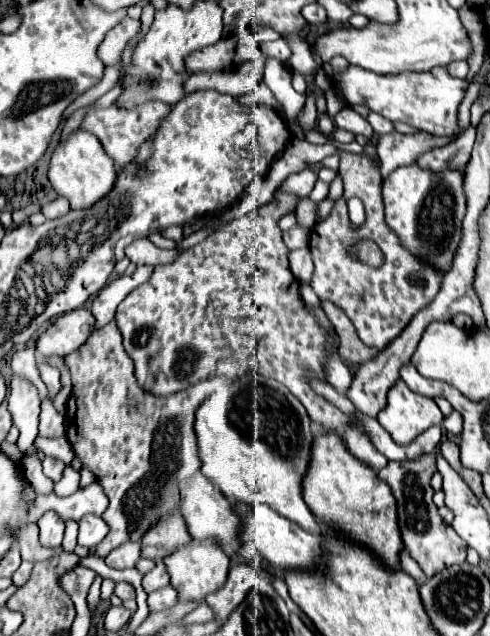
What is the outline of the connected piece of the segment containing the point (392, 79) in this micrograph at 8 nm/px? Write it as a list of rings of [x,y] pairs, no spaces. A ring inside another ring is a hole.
[[[328,62],[322,68],[328,78],[340,88],[348,106],[362,104],[392,122],[406,122],[434,136],[450,136],[456,132],[456,112],[470,86],[466,80],[446,74],[446,68],[442,66],[436,66],[434,70],[422,74],[370,74],[360,66],[348,66],[342,72],[334,72]]]

